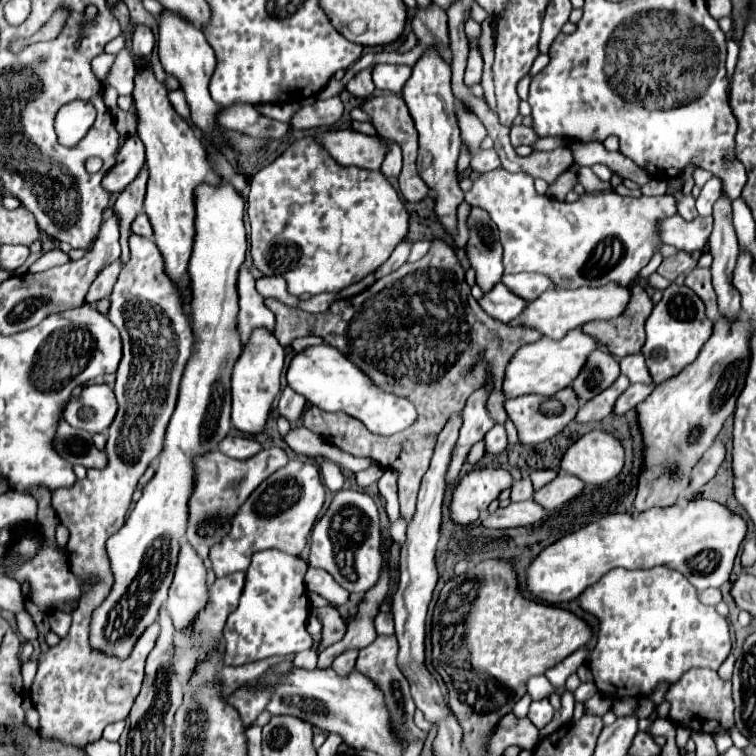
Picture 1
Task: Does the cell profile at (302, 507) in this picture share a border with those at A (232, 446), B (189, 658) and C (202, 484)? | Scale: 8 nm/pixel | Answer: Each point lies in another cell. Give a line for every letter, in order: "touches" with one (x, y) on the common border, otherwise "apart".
A: apart
B: touches (231, 574)
C: touches (242, 505)

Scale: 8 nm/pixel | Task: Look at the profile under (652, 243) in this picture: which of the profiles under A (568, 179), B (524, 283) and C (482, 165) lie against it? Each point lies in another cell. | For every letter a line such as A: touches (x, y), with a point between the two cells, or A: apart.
A: touches (554, 197)
B: touches (533, 272)
C: touches (491, 170)

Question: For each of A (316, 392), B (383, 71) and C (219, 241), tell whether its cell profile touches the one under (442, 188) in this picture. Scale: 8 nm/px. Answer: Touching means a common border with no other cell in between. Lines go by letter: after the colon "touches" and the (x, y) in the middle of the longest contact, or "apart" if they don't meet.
A: apart
B: touches (406, 81)
C: apart

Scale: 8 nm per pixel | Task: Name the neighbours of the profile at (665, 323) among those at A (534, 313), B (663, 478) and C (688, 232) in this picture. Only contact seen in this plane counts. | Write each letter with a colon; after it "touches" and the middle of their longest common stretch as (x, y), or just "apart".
A: apart
B: touches (693, 360)
C: apart

